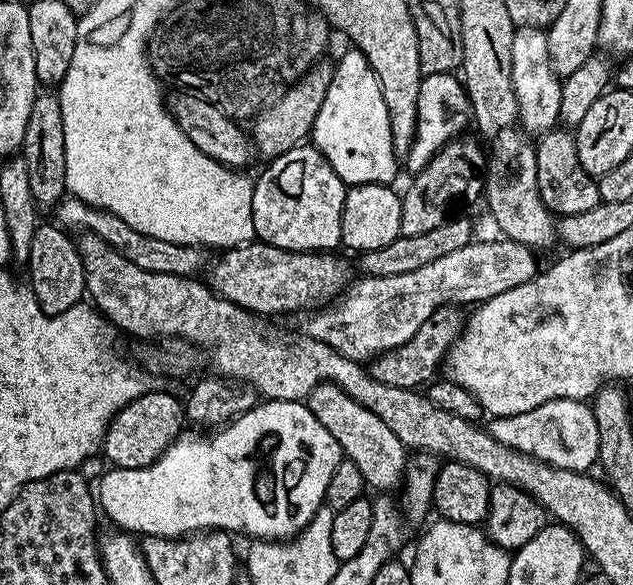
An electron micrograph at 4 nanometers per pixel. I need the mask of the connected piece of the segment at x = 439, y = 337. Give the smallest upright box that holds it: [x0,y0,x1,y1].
[370,305,464,389]

